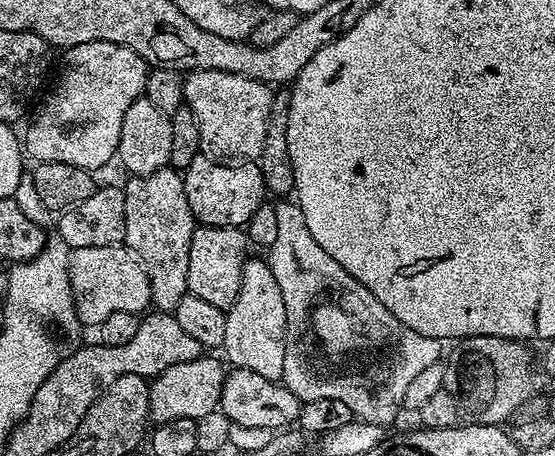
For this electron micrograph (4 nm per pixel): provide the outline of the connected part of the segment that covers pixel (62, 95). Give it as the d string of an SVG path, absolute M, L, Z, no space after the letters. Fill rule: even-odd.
M91 42L67 47L64 67L52 95L36 114L22 137L22 146L33 163L61 162L99 172L117 157L126 108L141 98L150 69L138 52L122 44Z

